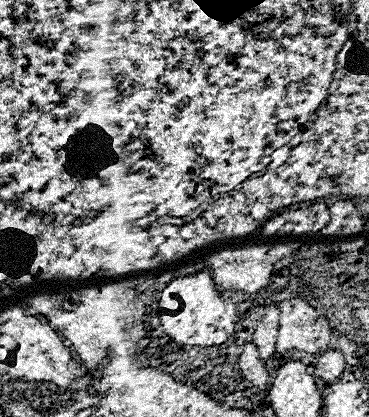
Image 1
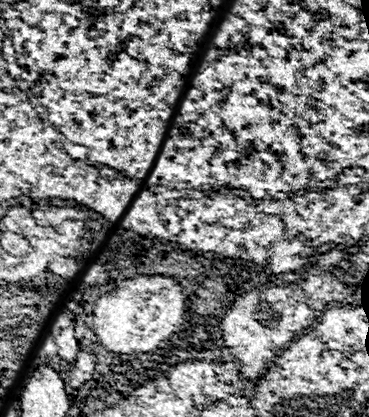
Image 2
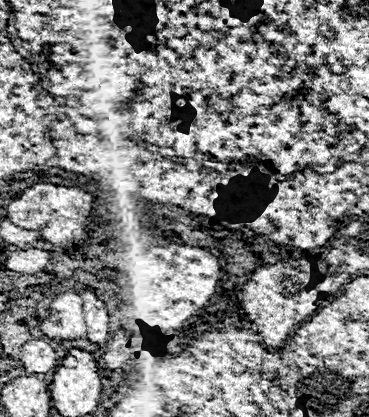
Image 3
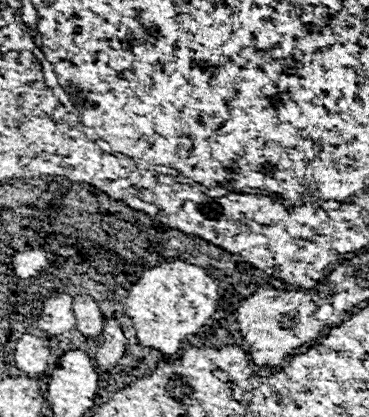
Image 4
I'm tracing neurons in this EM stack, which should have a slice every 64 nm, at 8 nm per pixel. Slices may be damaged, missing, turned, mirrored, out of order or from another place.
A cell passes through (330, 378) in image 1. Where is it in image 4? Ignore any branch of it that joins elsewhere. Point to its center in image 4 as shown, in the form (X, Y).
(32, 354)

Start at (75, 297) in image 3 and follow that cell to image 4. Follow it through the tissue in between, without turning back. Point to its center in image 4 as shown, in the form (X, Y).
(56, 318)

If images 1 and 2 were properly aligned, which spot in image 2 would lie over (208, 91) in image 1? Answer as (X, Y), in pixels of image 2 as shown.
(148, 79)

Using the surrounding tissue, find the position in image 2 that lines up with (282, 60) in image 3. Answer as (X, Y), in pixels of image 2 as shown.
(251, 84)

